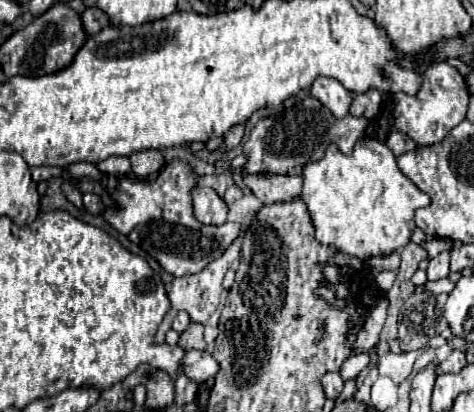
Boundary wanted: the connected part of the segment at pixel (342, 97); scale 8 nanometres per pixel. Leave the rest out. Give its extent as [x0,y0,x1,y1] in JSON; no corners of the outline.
[312,78,352,118]

